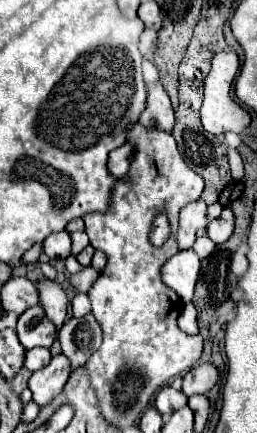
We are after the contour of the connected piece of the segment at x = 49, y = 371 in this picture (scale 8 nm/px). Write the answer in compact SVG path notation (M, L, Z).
M62 353L54 355L52 361L44 369L34 371L32 377L28 379L28 389L32 391L32 399L40 407L50 403L66 385L70 371L72 367L68 365L68 359Z

